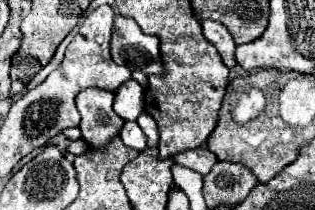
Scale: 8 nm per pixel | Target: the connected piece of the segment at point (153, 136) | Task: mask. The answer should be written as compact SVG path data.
M143 112L143 114L137 118L137 124L141 126L141 130L143 130L145 138L147 138L147 146L149 146L149 148L157 146L157 142L159 142L159 130L157 130L155 120Z

